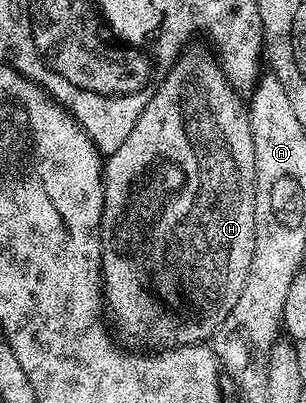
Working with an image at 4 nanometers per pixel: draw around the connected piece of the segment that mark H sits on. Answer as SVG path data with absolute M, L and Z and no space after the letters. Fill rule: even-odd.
M193 42L191 45L185 47L180 52L179 57L173 61L172 66L163 72L162 78L156 83L156 92L150 97L146 109L142 109L142 113L138 117L134 129L130 129L130 137L126 137L118 145L118 149L114 149L114 153L107 156L104 164L104 208L102 209L102 217L100 218L100 277L104 285L104 311L106 312L107 322L114 332L115 338L124 345L137 343L140 346L137 348L140 349L189 347L191 343L204 343L211 340L216 330L222 325L222 321L226 321L226 313L230 313L230 309L234 309L238 297L242 295L242 285L246 285L246 277L250 273L250 261L254 257L254 185L256 184L256 178L254 177L254 137L250 129L250 121L248 120L248 109L241 92L232 86L231 79L225 75L224 69L220 66L220 60L216 58L213 48L205 45L203 42L201 42L202 44L195 43Z

